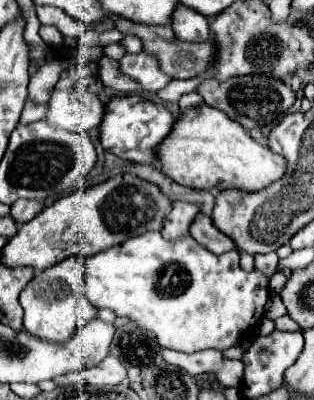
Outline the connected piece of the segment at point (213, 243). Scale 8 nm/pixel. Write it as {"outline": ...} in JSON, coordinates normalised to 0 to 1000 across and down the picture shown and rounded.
{"outline":[[[637,533],[637,548],[624,548],[624,558],[611,558],[611,578],[605,588],[643,613],[643,618],[662,618],[662,628],[682,628],[688,638],[707,638],[707,633],[726,633],[726,628],[745,628],[752,613],[739,598],[726,598],[713,583],[701,583],[675,548],[643,538]]]}

